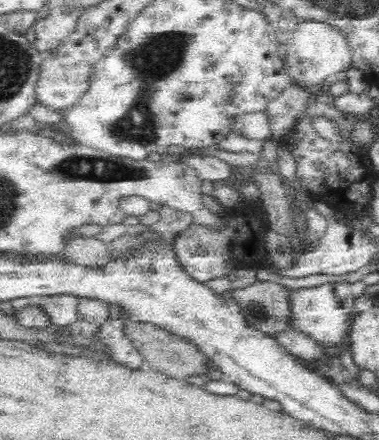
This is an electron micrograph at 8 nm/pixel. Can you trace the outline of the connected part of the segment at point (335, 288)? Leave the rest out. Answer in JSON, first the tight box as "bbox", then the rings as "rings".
{"bbox":[288,282,354,348],"rings":[[[328,282],[316,288],[288,288],[288,305],[290,305],[290,320],[288,328],[303,333],[318,344],[338,348],[347,344],[349,324],[354,306],[354,294],[348,282]]]}

